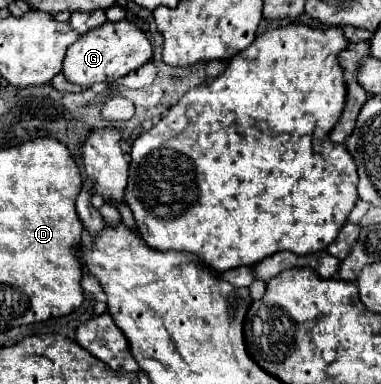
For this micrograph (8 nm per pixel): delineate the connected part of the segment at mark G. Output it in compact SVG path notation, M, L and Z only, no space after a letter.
M121 20L115 24L105 22L103 26L89 30L73 46L69 46L63 62L63 74L69 82L79 84L83 88L91 88L95 82L113 84L119 78L145 66L151 58L153 58L153 46L149 38L131 20Z

